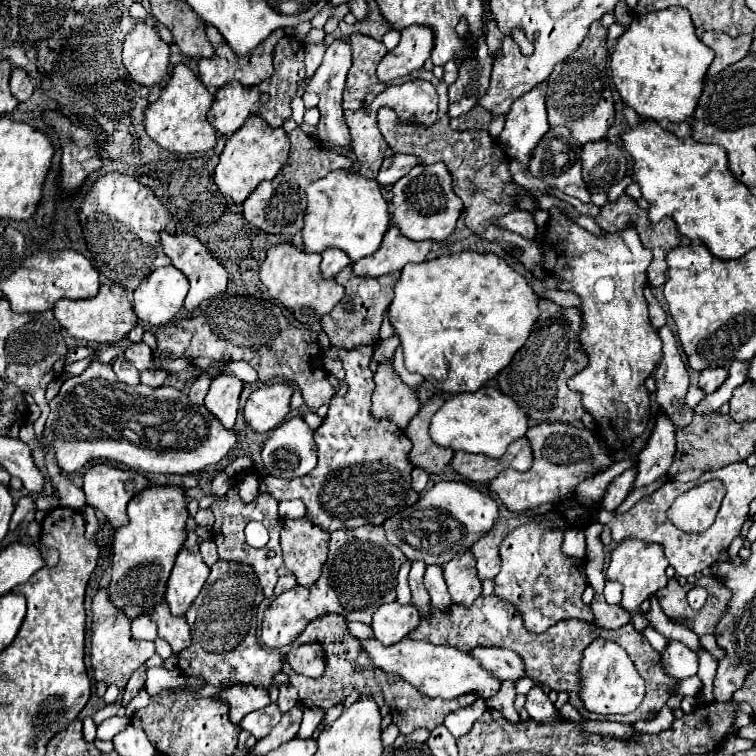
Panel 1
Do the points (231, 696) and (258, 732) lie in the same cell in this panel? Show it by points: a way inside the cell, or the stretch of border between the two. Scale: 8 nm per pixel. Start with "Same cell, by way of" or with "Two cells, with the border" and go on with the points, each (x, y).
Two cells, with the border (239, 725), (240, 720), (244, 716), (271, 704), (269, 693)

